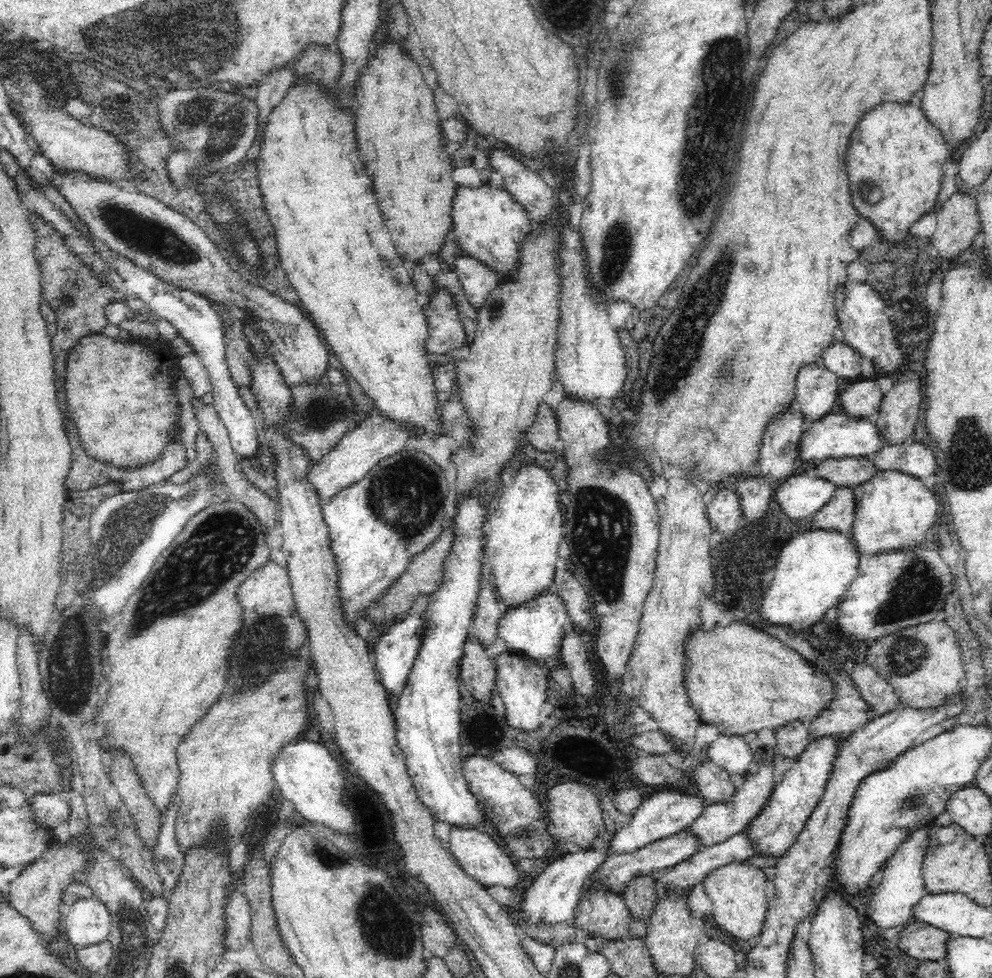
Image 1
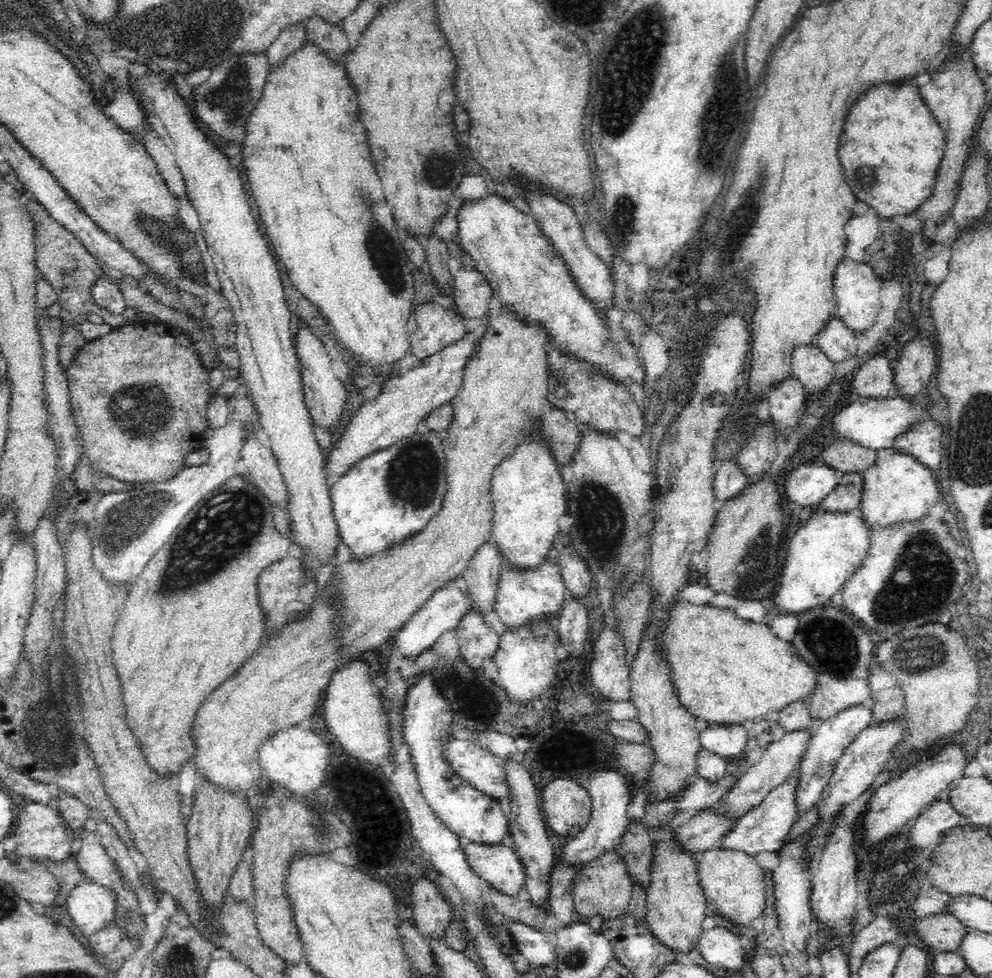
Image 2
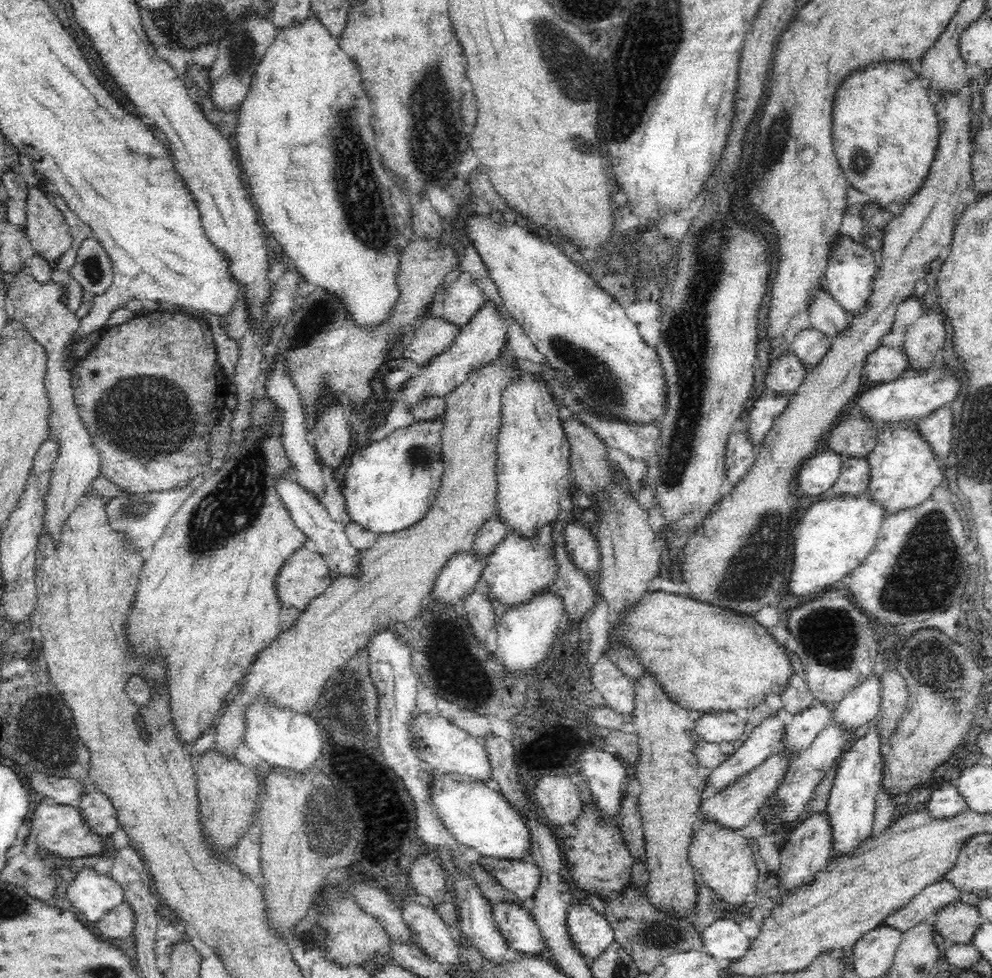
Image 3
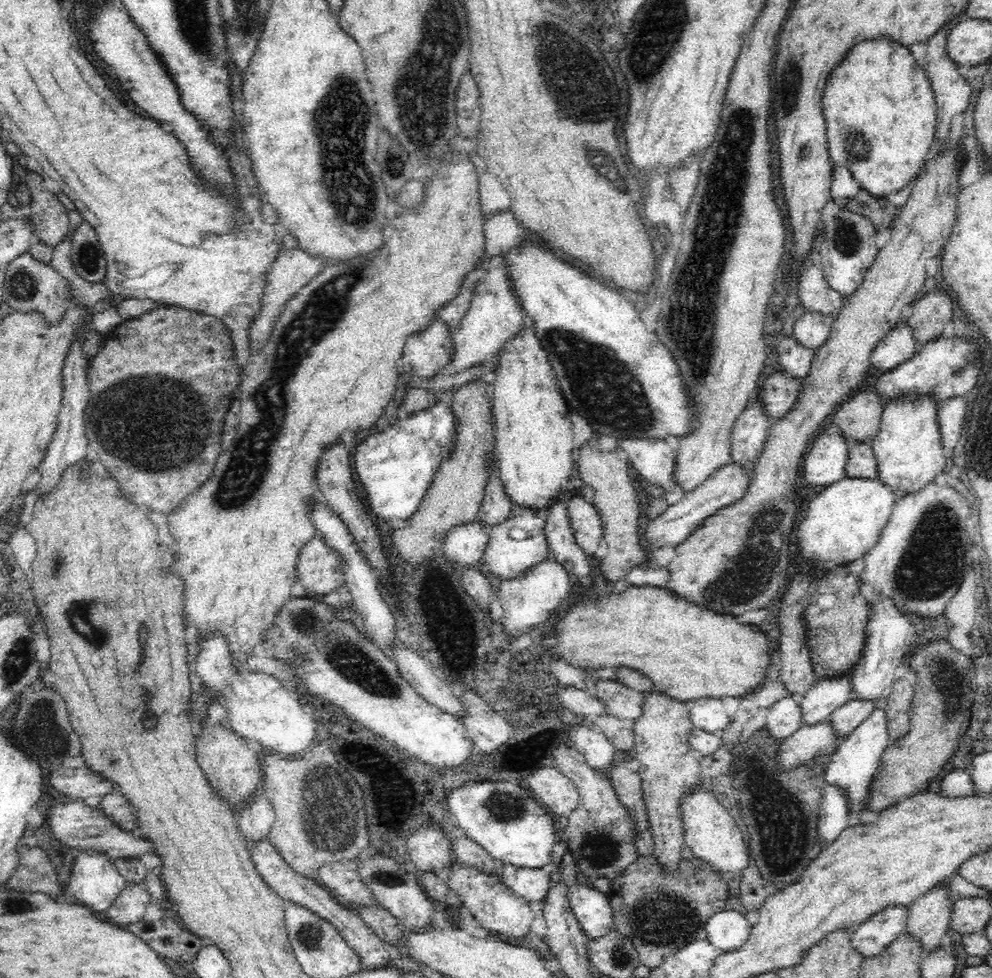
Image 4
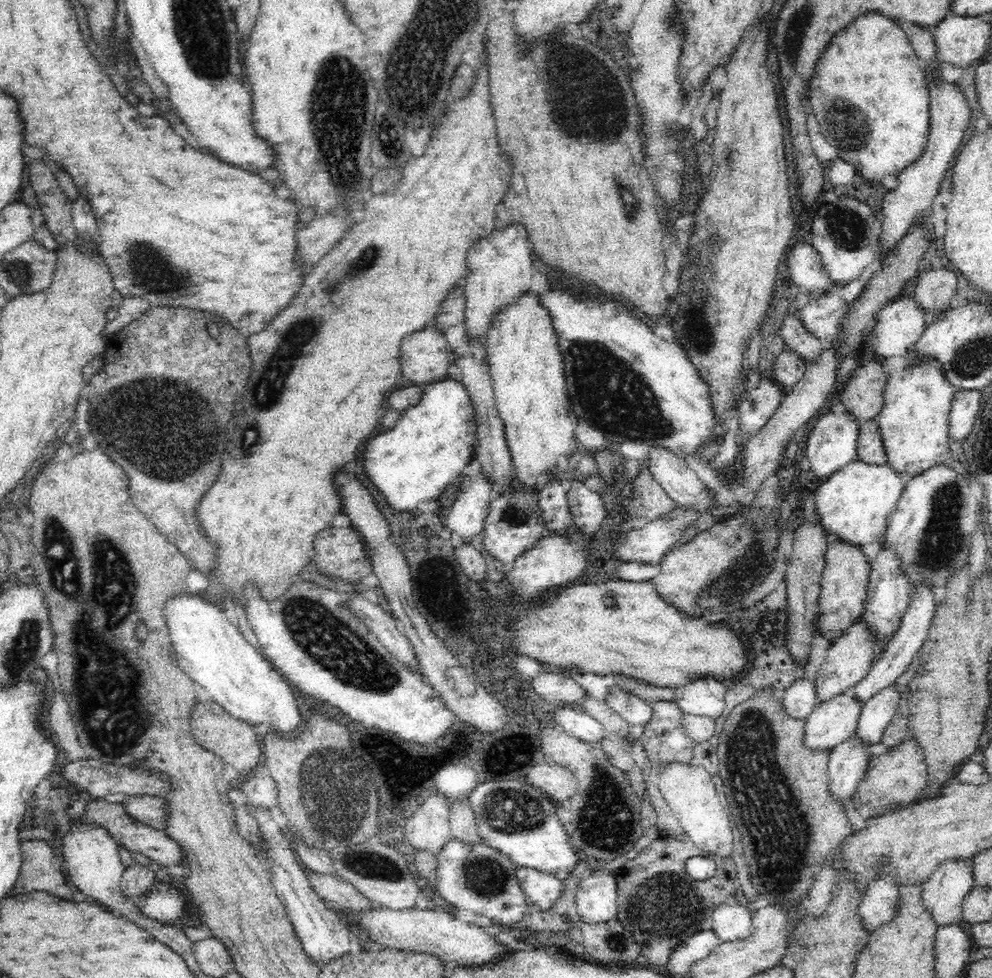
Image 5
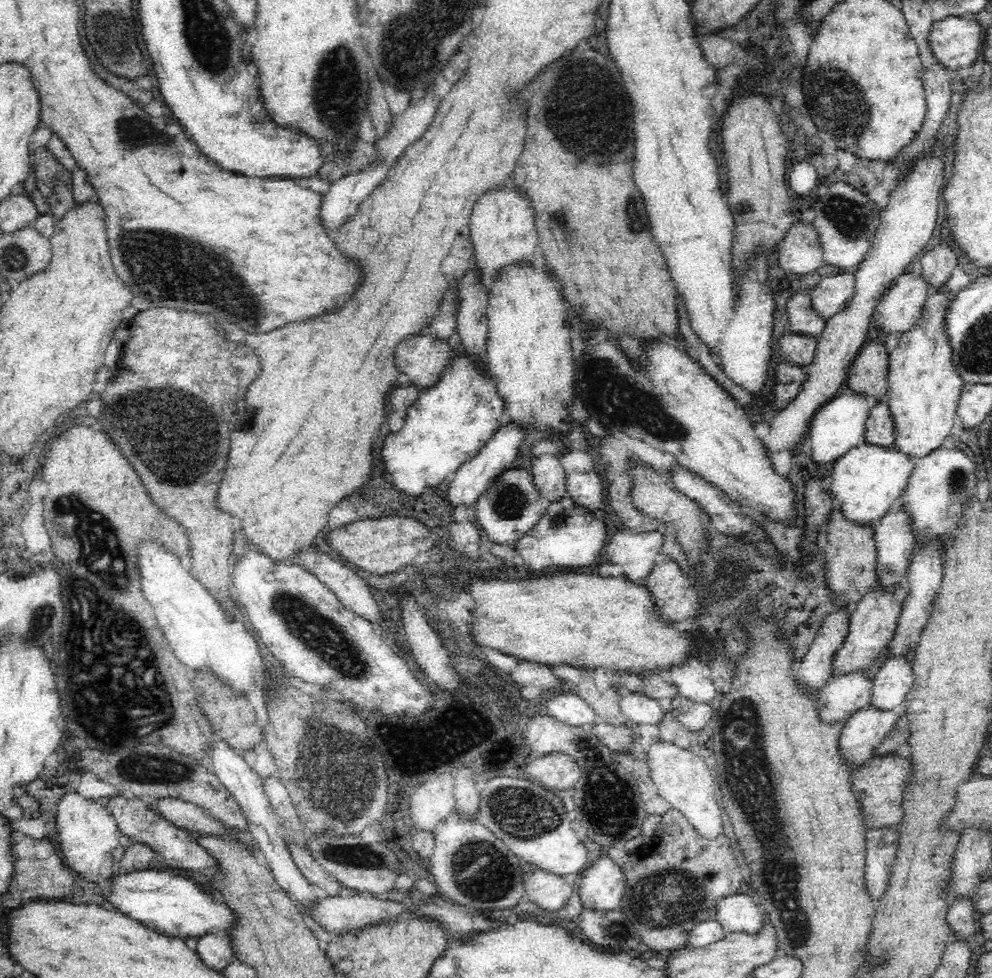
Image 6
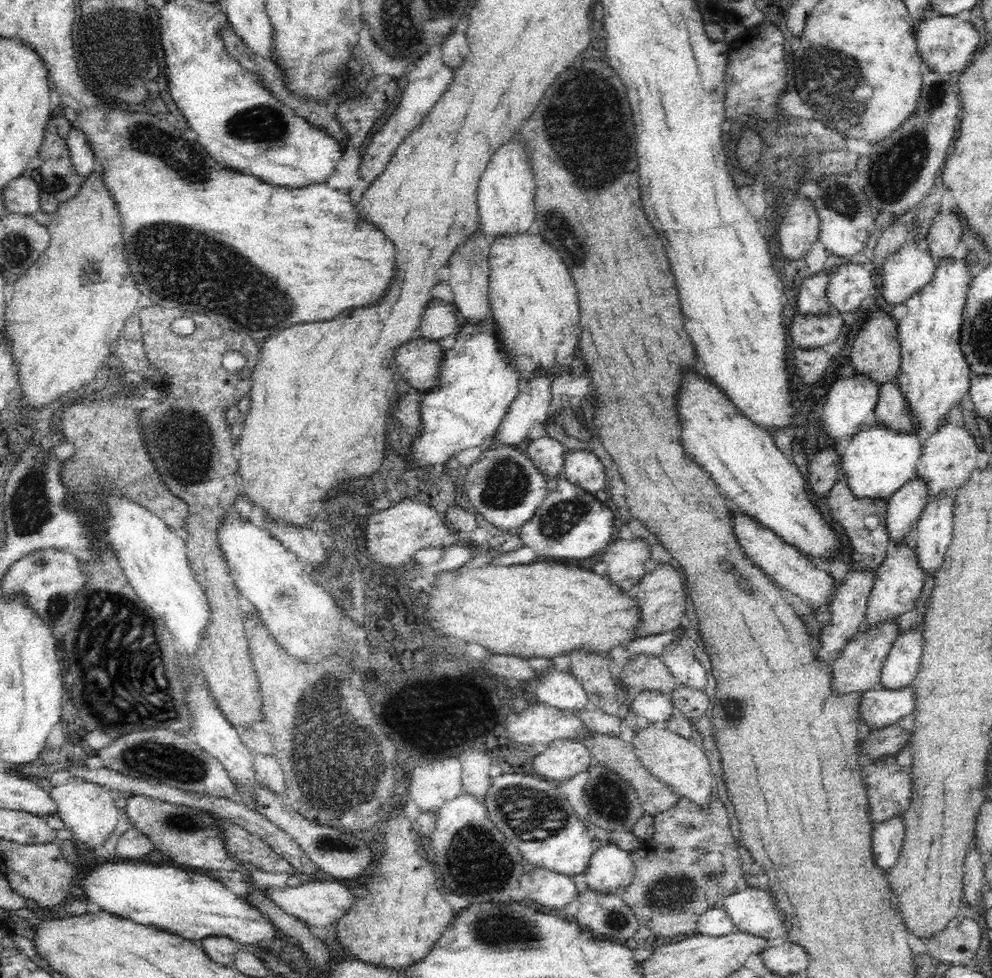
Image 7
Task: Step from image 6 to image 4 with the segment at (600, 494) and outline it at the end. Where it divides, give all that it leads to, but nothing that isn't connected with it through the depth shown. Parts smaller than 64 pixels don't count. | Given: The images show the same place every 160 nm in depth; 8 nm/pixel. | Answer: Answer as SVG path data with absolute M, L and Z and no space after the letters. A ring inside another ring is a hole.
M580 492L570 496L568 514L576 543L593 555L603 538L602 517L596 505L588 502Z

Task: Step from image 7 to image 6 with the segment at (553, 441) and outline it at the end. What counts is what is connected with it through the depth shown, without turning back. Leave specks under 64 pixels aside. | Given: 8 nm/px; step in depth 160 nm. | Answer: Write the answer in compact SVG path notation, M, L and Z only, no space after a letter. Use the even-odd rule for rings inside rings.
M559 454L532 456L532 474L536 488L549 501L567 494L565 474Z

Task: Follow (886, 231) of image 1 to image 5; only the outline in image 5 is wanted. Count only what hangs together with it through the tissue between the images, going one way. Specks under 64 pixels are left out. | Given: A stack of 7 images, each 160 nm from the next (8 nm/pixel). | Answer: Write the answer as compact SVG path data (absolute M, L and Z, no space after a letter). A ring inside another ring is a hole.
M870 10L860 12L848 26L840 28L816 60L809 80L808 98L820 132L838 156L857 169L867 182L881 182L886 174L898 176L908 164L920 158L929 133L930 99L927 76L906 32L896 20Z

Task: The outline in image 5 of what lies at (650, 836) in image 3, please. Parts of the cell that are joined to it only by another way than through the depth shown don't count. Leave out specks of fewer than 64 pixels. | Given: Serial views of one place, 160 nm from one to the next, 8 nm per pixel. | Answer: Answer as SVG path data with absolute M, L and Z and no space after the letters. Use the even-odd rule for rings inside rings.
M651 702L654 717L646 726L640 740L651 767L665 762L695 762L692 758L694 743L683 730L682 710L677 702Z

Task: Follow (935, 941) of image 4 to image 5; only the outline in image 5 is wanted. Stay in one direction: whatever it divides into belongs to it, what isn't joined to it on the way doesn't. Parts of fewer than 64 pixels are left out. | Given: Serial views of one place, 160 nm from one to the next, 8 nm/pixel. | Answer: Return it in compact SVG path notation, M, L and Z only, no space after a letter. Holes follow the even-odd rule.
M974 857L942 861L923 882L922 898L938 926L960 920L964 899L975 887Z

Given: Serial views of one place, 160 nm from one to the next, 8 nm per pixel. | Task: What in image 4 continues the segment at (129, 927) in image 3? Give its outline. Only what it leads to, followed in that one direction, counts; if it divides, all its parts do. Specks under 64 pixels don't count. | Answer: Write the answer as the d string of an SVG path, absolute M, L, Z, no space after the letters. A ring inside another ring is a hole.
M127 880L114 904L102 914L106 914L110 922L118 922L122 926L130 925L143 920L150 902L152 902L152 892L145 880Z

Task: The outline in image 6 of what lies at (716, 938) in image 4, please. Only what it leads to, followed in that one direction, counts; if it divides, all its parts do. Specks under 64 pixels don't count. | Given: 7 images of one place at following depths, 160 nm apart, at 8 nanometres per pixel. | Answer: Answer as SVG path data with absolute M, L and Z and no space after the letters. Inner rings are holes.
M742 892L720 900L717 909L716 919L722 924L726 935L756 935L764 929L767 915L758 908L754 898Z

